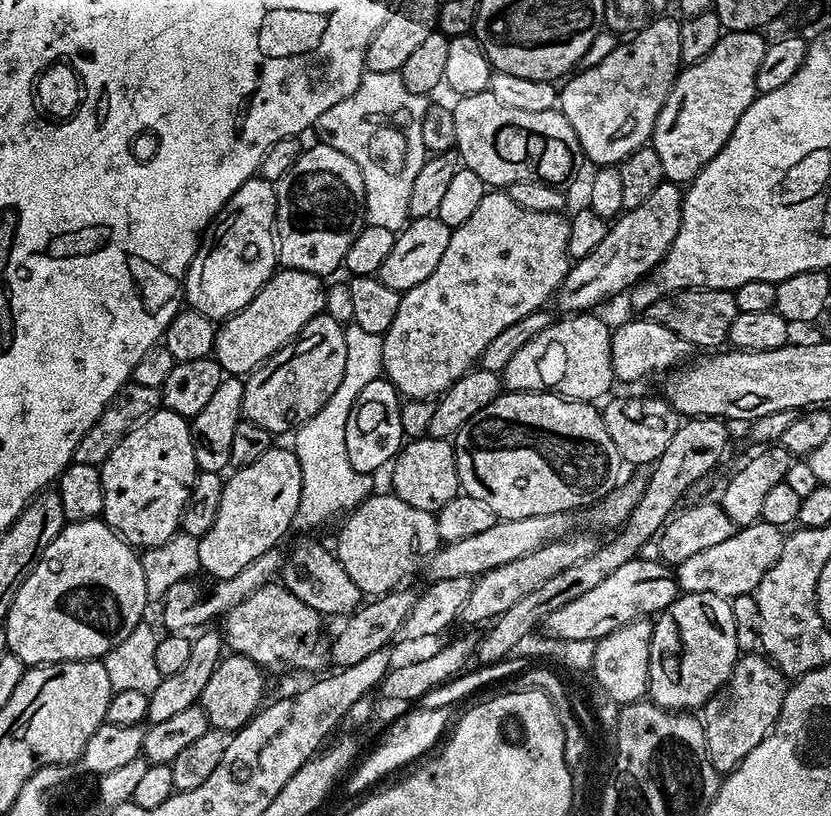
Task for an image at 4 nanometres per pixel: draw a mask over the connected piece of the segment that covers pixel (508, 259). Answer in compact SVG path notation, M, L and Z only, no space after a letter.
M485 191L474 214L470 214L462 226L452 229L446 254L442 254L438 266L434 266L434 274L401 295L398 314L394 314L390 330L384 332L383 375L401 397L432 400L443 396L454 382L458 382L458 378L477 367L480 355L488 349L490 342L494 342L494 338L498 338L498 334L502 334L502 330L506 330L506 326L514 326L518 318L541 311L568 273L569 231L569 221L561 213L526 210L509 198L507 191Z

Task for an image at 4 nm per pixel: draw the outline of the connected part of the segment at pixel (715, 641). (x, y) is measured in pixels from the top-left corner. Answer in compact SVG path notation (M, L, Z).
M685 592L655 617L650 642L648 695L659 708L700 710L723 684L727 684L741 655L734 634L734 610L729 597Z

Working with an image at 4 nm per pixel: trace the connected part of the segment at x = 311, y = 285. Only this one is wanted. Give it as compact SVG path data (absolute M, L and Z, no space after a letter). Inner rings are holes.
M281 267L254 294L250 306L229 316L216 329L216 341L212 347L214 359L229 376L247 377L260 364L264 364L278 350L299 336L310 318L325 311L327 294L323 279L306 270Z

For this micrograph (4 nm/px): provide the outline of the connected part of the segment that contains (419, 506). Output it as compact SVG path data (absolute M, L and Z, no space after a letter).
M430 435L409 439L397 452L390 471L391 491L398 498L402 498L402 502L410 502L410 506L415 506L417 510L435 514L442 510L442 506L446 506L446 502L450 502L462 492L456 465L456 450L451 439L436 440Z

